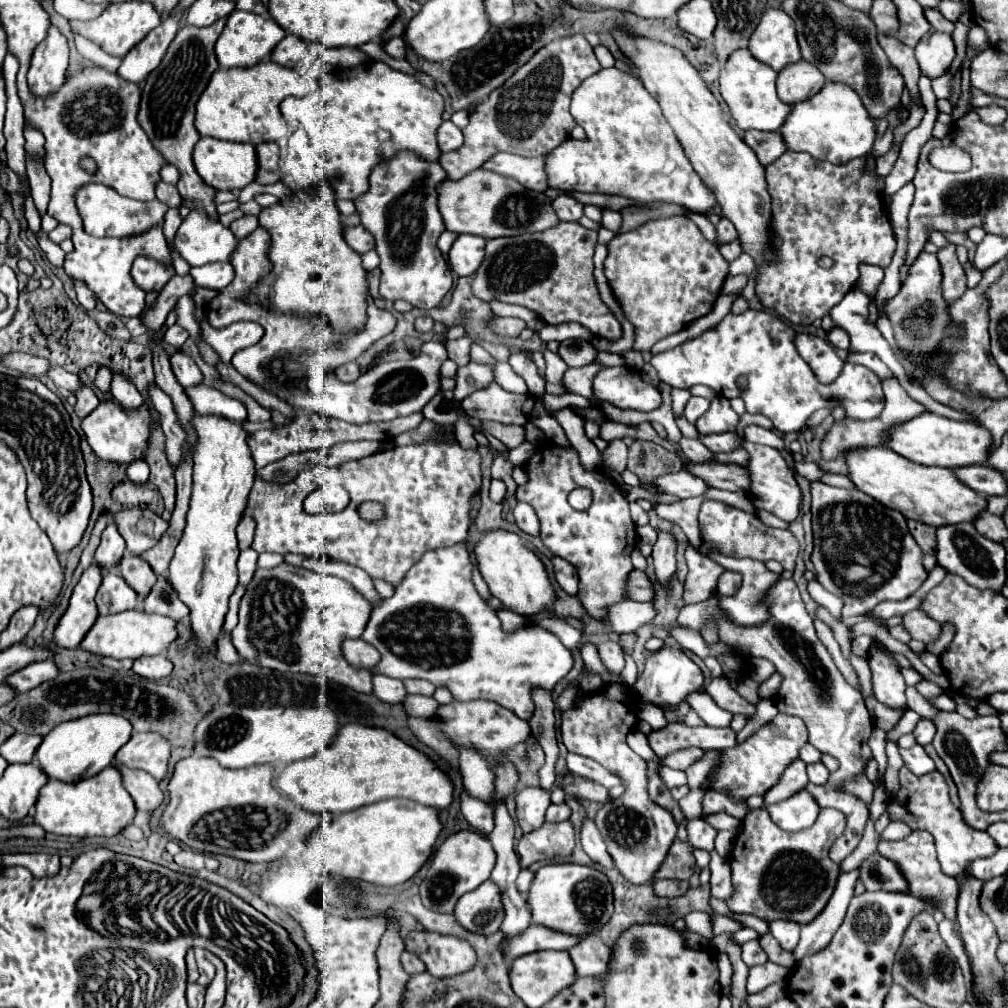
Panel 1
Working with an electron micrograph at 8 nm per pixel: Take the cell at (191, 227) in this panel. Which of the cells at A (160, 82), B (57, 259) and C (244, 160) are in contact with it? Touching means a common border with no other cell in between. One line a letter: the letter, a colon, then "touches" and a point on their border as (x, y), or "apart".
A: touches (206, 215)
B: apart
C: apart

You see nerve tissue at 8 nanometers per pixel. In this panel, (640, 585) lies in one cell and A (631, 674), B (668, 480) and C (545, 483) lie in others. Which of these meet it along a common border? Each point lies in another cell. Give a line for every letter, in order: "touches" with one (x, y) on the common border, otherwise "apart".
A: apart
B: apart
C: touches (626, 582)

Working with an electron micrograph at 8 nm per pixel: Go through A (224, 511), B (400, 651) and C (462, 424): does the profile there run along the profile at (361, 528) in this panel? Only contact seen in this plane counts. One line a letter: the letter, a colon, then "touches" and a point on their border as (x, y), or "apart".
A: touches (248, 495)
B: touches (422, 555)
C: touches (462, 445)

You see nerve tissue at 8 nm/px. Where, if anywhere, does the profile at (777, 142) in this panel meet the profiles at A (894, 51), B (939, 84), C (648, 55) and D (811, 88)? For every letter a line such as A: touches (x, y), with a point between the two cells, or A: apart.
A: apart
B: apart
C: touches (753, 151)
D: apart

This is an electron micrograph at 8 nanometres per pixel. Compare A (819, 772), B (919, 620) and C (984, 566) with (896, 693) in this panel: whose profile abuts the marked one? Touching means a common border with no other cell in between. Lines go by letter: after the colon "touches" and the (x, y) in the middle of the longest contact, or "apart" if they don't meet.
A: apart
B: apart
C: apart

